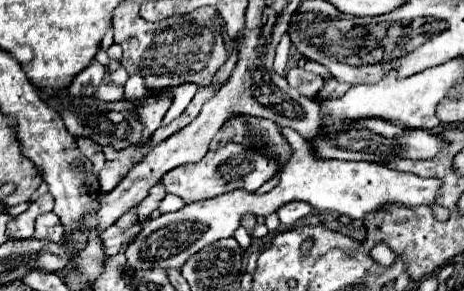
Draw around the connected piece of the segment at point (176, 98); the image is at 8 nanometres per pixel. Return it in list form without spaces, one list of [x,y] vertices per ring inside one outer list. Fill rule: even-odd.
[[[181,84],[181,86],[169,90],[169,94],[173,94],[173,104],[171,104],[171,108],[167,110],[167,116],[163,118],[163,124],[165,124],[165,126],[167,126],[171,120],[175,120],[175,118],[181,116],[181,112],[189,106],[191,98],[195,96],[195,92],[197,92],[197,86],[195,86],[195,84]]]

